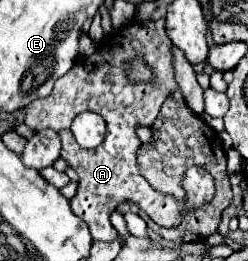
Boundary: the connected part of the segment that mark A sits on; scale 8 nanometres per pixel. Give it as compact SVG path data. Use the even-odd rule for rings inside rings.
M165 20L147 22L147 24L129 24L125 30L115 30L111 36L113 50L103 52L97 50L93 56L83 58L75 64L71 72L57 80L57 88L53 94L61 94L61 102L81 102L83 110L99 112L107 122L105 144L95 150L81 148L71 130L63 128L61 132L61 158L69 162L69 166L79 174L79 190L71 200L71 210L83 218L91 230L93 240L115 240L117 230L111 226L111 212L123 202L137 204L153 222L159 226L177 226L185 212L199 208L210 202L215 194L213 177L204 168L192 166L187 170L182 182L186 189L184 204L175 202L173 196L163 196L153 190L151 184L137 172L137 150L141 148L141 140L137 136L139 126L151 126L163 102L179 88L171 64L171 40L167 38ZM137 56L145 60L145 64L153 70L151 82L131 82L127 78L127 64L131 64ZM61 82L61 88L59 88Z

